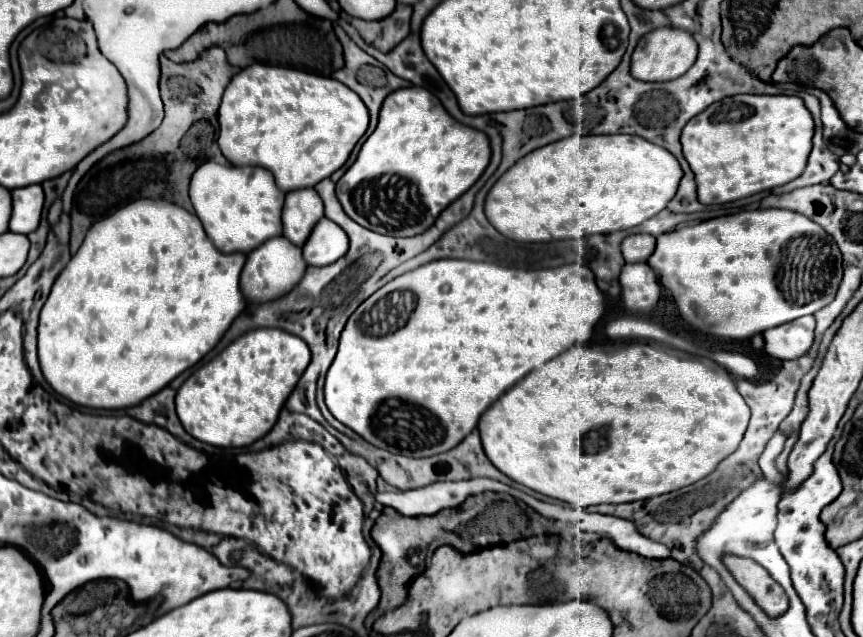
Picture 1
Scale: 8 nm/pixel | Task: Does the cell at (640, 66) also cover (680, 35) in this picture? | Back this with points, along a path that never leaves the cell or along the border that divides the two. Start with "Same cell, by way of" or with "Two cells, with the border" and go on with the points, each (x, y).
Same cell, by way of (659, 50)

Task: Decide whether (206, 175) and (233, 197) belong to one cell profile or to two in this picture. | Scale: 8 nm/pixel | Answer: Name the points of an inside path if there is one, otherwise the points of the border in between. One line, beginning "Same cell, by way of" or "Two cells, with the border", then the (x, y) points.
Same cell, by way of (224, 179)

